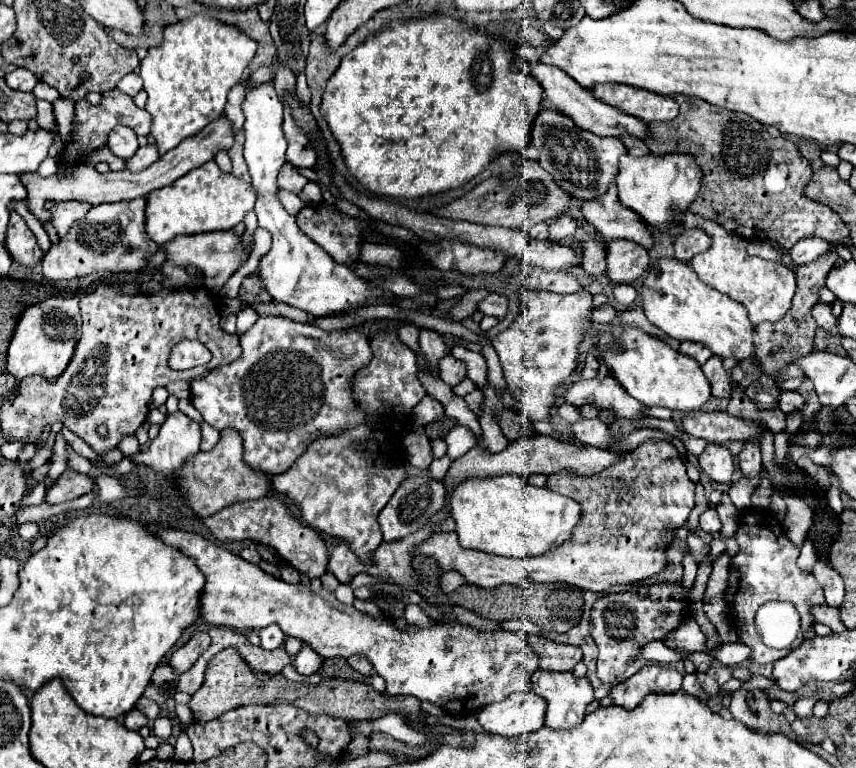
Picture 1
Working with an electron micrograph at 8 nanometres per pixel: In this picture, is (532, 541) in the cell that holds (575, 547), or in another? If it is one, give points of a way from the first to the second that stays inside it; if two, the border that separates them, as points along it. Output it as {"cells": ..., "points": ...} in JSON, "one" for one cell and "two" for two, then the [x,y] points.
{"cells":"two","points":[[495,555],[529,558],[554,551],[571,538],[573,529],[577,526],[577,523],[580,523],[582,509]]}

